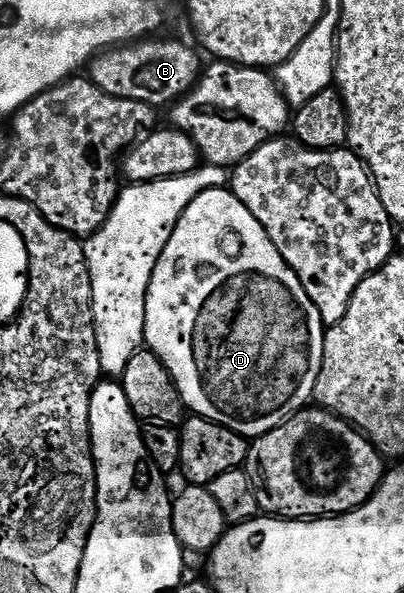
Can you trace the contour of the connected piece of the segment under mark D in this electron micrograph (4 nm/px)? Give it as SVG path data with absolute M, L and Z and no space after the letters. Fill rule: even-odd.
M227 187L202 191L195 200L181 213L177 225L173 229L173 237L169 237L169 245L165 245L165 253L157 261L153 269L153 277L149 281L149 293L145 301L145 333L146 346L163 362L165 369L173 377L179 395L183 398L183 406L198 418L208 419L217 425L225 425L244 437L258 437L279 427L291 415L304 410L312 402L317 385L317 377L321 373L321 365L325 358L323 336L325 328L321 321L321 313L317 313L317 305L309 301L301 281L289 269L289 265L281 257L277 245L265 233L261 221L241 205L234 191Z

